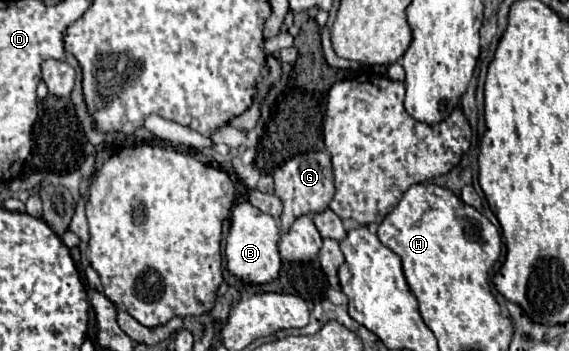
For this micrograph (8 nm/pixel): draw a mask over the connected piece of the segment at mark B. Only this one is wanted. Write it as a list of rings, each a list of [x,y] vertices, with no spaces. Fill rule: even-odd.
[[[236,204],[232,208],[232,224],[230,236],[226,240],[226,262],[228,270],[234,274],[236,280],[244,284],[268,284],[278,278],[280,274],[280,252],[278,252],[280,230],[276,220],[252,204]]]

